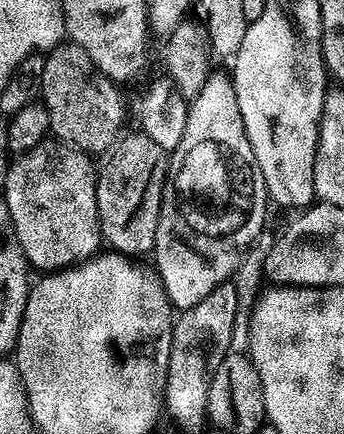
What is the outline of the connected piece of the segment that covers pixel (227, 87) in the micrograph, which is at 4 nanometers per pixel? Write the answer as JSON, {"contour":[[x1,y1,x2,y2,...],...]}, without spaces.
{"contour":[[212,75,201,89,201,95,190,102,185,135,181,135,181,143,170,154,167,182,157,219,153,269,176,310,184,311,201,303,201,299,205,299,213,287,236,272,247,249,268,224,267,207,269,200,265,179,246,138,245,123,238,111,232,78]]}

